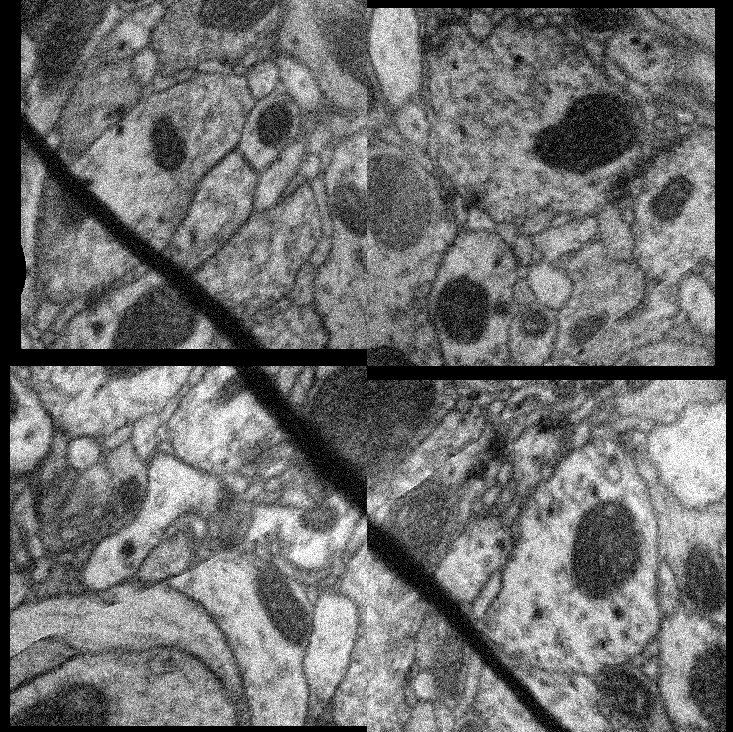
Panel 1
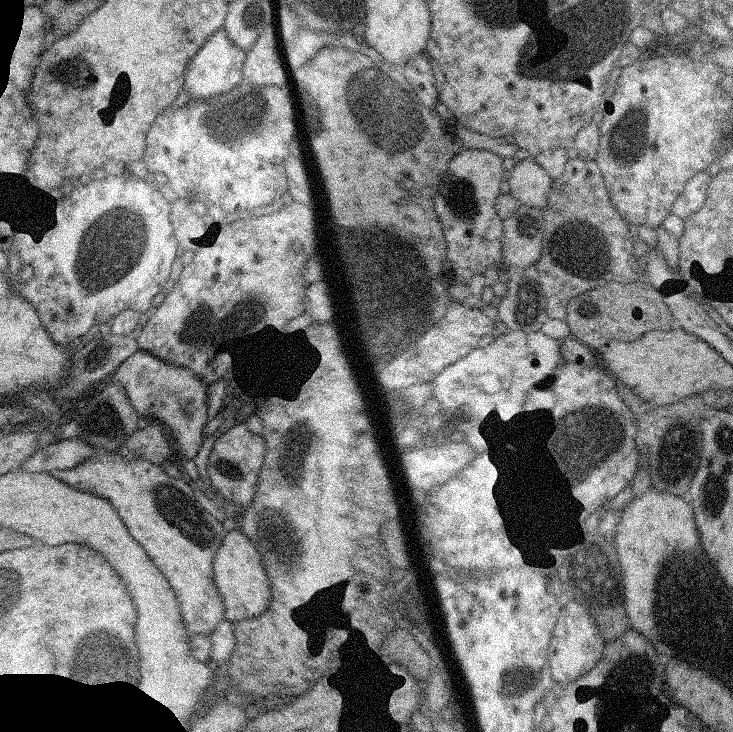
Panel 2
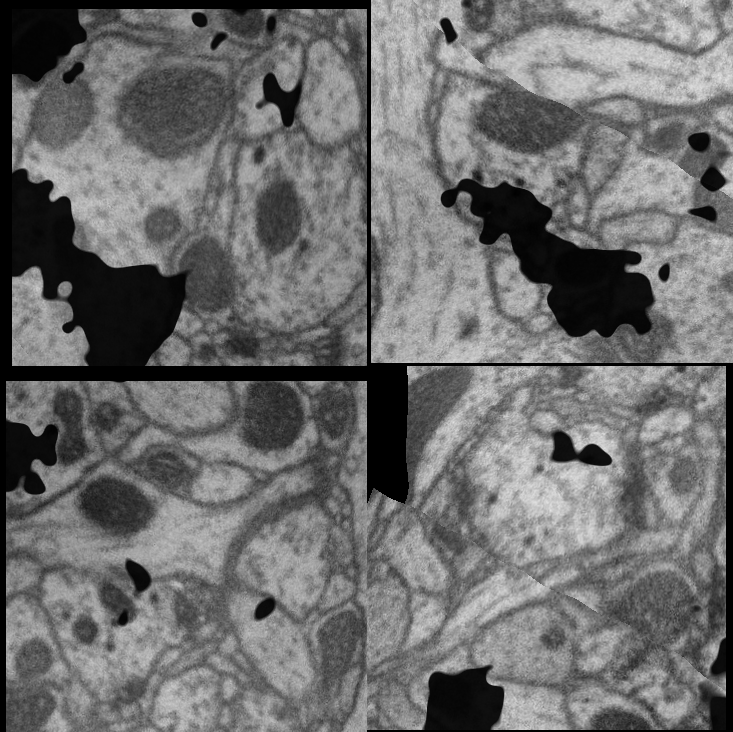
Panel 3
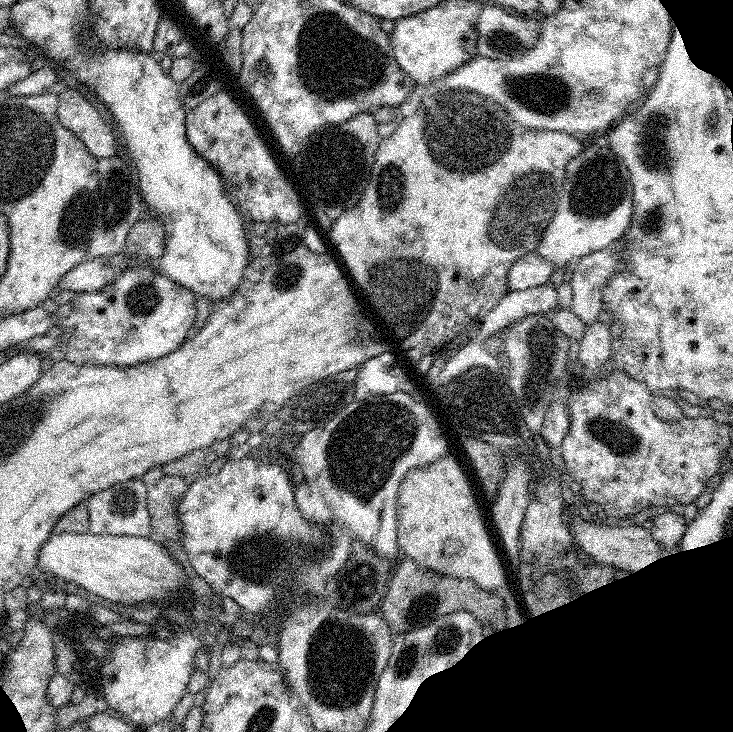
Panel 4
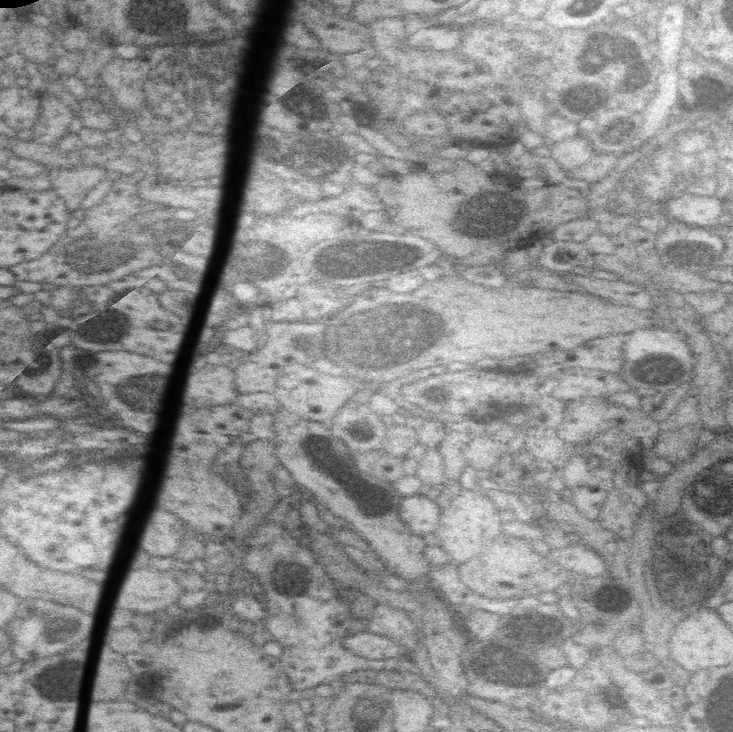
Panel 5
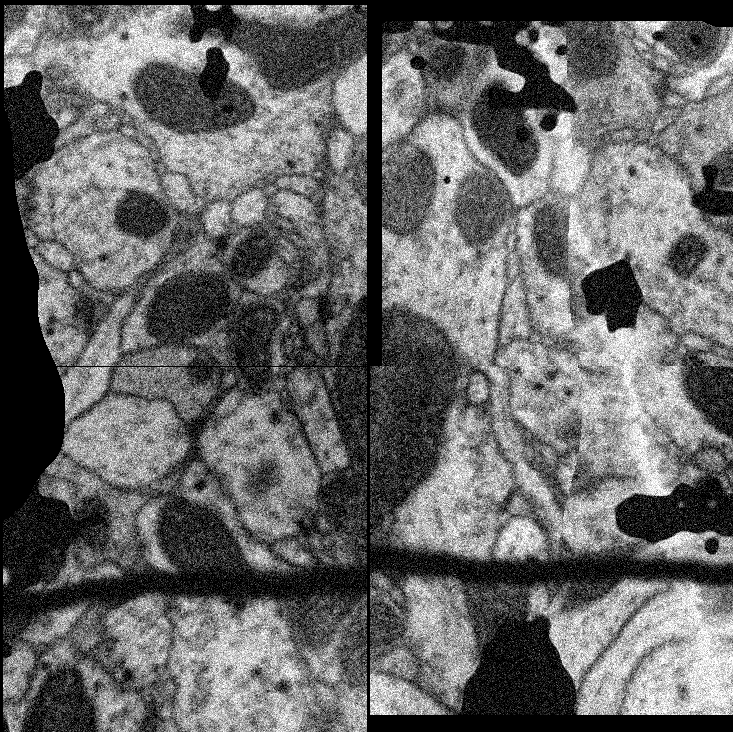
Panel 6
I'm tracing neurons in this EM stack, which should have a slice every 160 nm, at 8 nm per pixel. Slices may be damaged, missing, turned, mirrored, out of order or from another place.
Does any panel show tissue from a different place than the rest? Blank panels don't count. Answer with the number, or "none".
5

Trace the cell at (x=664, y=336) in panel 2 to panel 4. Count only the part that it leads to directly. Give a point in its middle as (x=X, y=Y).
(x=446, y=513)

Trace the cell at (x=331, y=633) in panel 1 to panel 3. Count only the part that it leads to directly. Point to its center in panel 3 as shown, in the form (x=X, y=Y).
(x=517, y=295)

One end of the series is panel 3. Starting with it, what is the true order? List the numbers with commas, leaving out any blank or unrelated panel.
3, 4, 6, 2, 1

